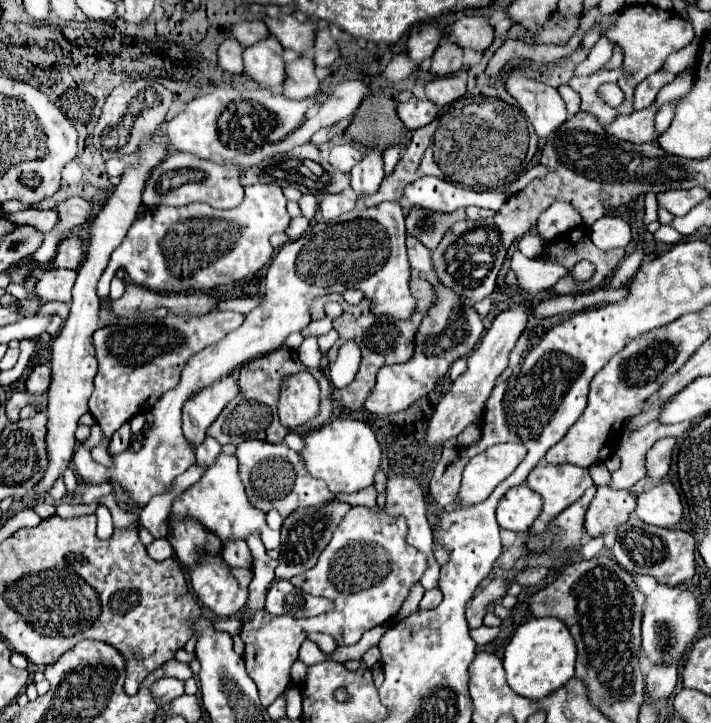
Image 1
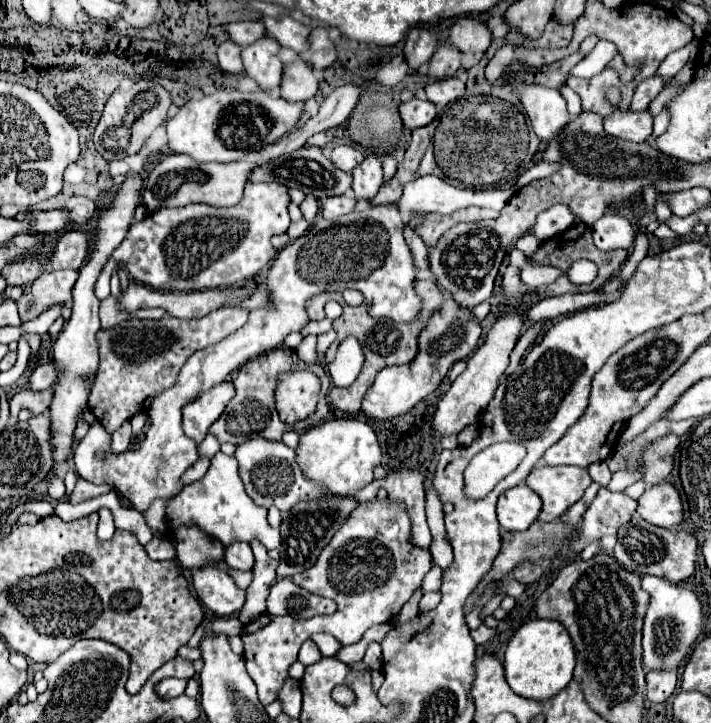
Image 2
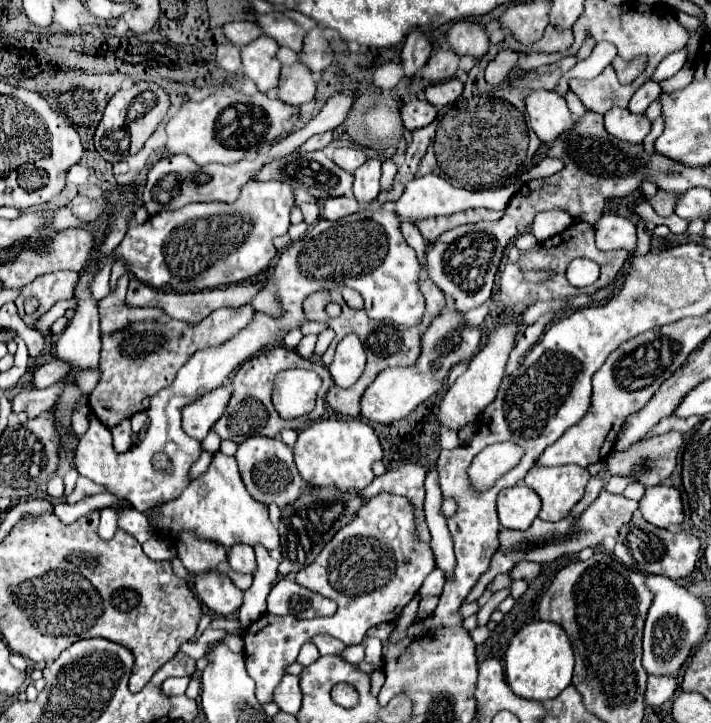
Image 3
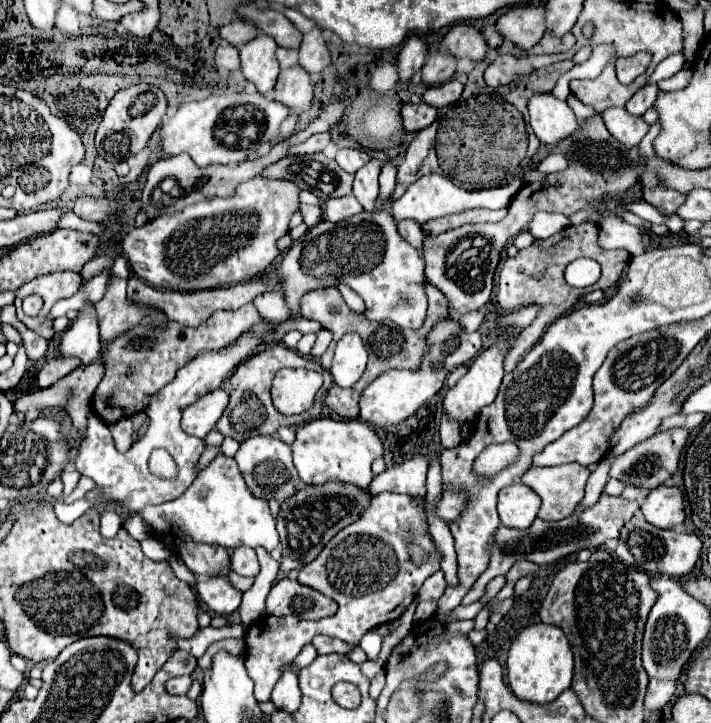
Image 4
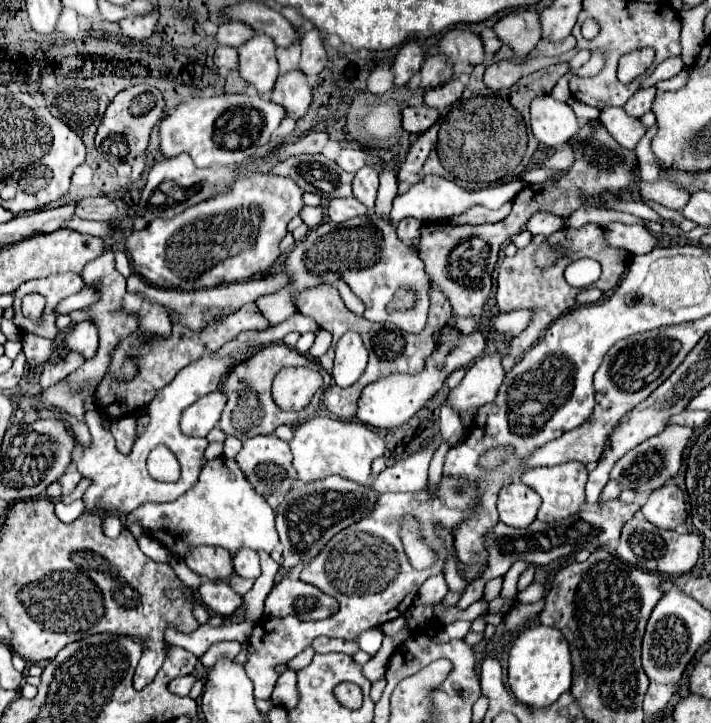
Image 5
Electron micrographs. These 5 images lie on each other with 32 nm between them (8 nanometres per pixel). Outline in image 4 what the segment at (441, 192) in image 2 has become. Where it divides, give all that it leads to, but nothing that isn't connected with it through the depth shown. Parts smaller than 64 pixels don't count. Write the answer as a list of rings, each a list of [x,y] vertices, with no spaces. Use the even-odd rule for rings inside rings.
[[[424,176],[420,178],[418,182],[410,184],[406,194],[398,200],[392,202],[392,218],[394,220],[406,220],[406,218],[412,218],[416,222],[426,222],[426,220],[432,220],[432,218],[442,218],[442,216],[450,216],[450,214],[458,214],[458,212],[464,212],[464,210],[470,210],[470,208],[490,208],[490,210],[500,210],[504,206],[508,206],[514,198],[514,194],[522,188],[522,180],[516,180],[512,182],[512,186],[498,186],[498,188],[488,188],[488,190],[474,190],[474,192],[468,192],[464,188],[458,188],[454,186],[448,178],[444,176]]]

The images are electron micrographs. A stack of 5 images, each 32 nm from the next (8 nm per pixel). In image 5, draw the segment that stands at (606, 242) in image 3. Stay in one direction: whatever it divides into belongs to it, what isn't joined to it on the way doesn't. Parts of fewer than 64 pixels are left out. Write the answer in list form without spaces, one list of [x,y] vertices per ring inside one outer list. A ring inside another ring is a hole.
[[[608,224],[604,226],[606,242],[614,248],[626,248],[630,254],[646,254],[656,246],[656,238],[644,226],[628,224]]]

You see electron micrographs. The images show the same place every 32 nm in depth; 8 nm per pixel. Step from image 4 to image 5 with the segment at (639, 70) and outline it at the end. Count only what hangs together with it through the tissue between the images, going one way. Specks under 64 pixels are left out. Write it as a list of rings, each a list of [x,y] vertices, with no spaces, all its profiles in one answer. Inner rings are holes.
[[[638,50],[624,54],[618,62],[618,80],[624,84],[632,82],[636,76],[644,74],[652,62],[654,62],[652,50]]]

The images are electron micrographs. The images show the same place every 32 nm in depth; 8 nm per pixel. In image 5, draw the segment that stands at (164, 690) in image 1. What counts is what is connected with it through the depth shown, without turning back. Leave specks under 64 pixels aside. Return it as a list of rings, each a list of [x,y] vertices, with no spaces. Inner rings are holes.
[[[182,676],[182,678],[176,678],[176,680],[172,680],[172,684],[170,684],[170,690],[174,692],[174,694],[180,694],[180,696],[188,696],[188,692],[192,690],[192,686],[194,686],[194,682],[196,682],[196,678],[194,676]]]

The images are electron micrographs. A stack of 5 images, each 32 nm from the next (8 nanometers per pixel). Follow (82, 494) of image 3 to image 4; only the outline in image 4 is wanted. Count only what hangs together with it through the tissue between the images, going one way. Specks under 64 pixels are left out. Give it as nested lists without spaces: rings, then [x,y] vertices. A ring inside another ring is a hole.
[[[82,478],[80,482],[78,482],[78,486],[74,488],[74,492],[70,494],[70,496],[66,496],[64,498],[64,502],[74,502],[74,500],[78,500],[78,498],[82,498],[90,488],[94,488],[94,484],[92,484],[92,480],[88,480],[88,478]]]

